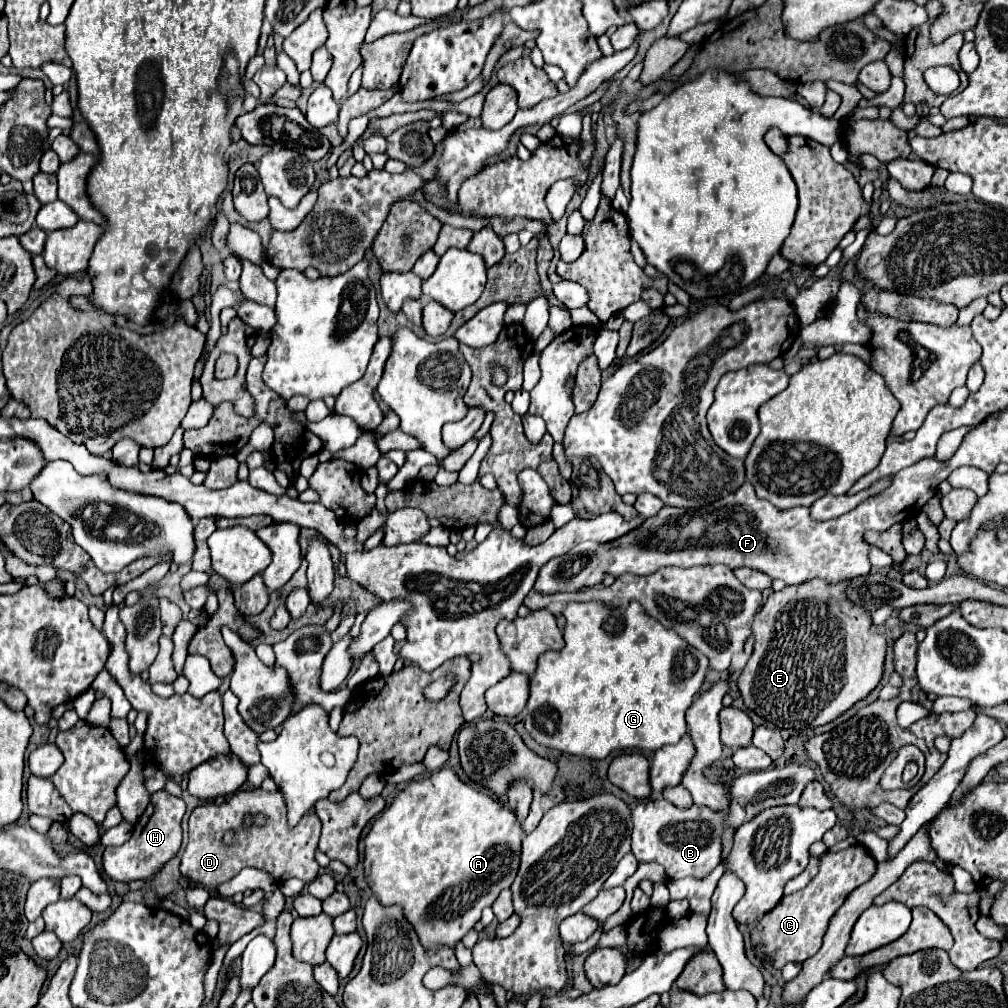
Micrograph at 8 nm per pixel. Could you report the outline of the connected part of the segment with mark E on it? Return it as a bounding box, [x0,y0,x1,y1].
[738,578,886,730]

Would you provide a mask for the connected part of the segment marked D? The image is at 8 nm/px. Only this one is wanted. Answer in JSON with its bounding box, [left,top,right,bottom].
[180,788,320,890]

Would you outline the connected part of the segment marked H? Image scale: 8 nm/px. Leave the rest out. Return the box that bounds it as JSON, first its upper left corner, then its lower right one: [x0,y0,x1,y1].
[104,790,186,882]

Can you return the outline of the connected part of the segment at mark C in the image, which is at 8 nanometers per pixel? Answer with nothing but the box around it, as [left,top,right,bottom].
[752,844,876,968]

